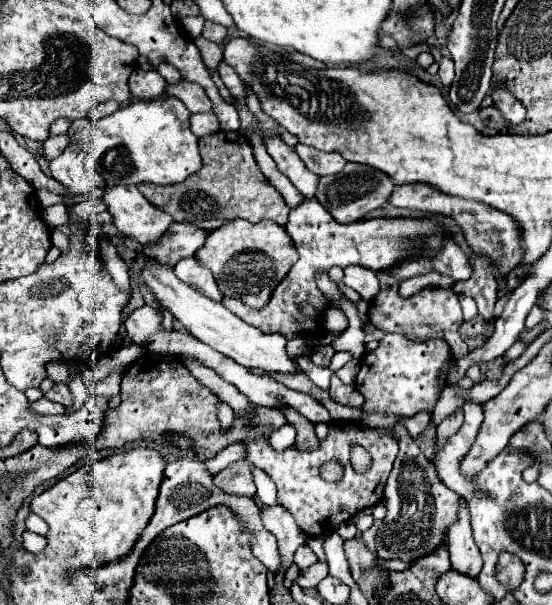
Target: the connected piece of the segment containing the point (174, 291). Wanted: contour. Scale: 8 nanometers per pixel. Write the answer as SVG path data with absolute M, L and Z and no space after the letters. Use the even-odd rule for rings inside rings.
M138 257L133 263L130 270L132 279L136 282L140 289L140 293L146 305L158 309L159 303L166 308L170 308L170 312L176 316L176 320L200 342L212 346L214 350L230 356L232 360L236 360L238 364L246 366L246 368L260 368L264 372L280 372L280 374L294 374L298 372L298 364L288 356L286 352L286 338L278 332L274 334L266 334L250 324L246 324L244 320L240 320L236 314L232 314L228 308L224 308L224 304L220 302L212 302L210 298L202 296L198 290L194 290L192 286L180 282L174 274L172 268L156 264L156 262L148 262L142 276L141 271L145 266L143 257ZM148 288L154 292L148 291ZM156 298L158 298L158 302Z

